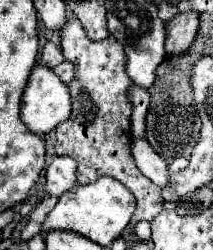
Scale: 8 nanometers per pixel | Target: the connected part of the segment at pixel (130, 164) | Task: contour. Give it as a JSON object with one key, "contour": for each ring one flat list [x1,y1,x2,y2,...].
{"contour":[[76,19,74,23,64,25,60,39,62,53,68,61,74,63,76,75,68,85,74,101,72,117,68,123,56,127,56,155,68,155,78,163,78,183,90,183,100,175,110,175,126,185,136,197,136,211,132,215,130,227,136,227,138,221,152,221,162,211,164,199,162,189,158,189,158,185,154,185,138,171,132,157,132,103,128,99,132,81,124,73,126,55,122,45,112,35,106,37,106,43,92,43]]}

